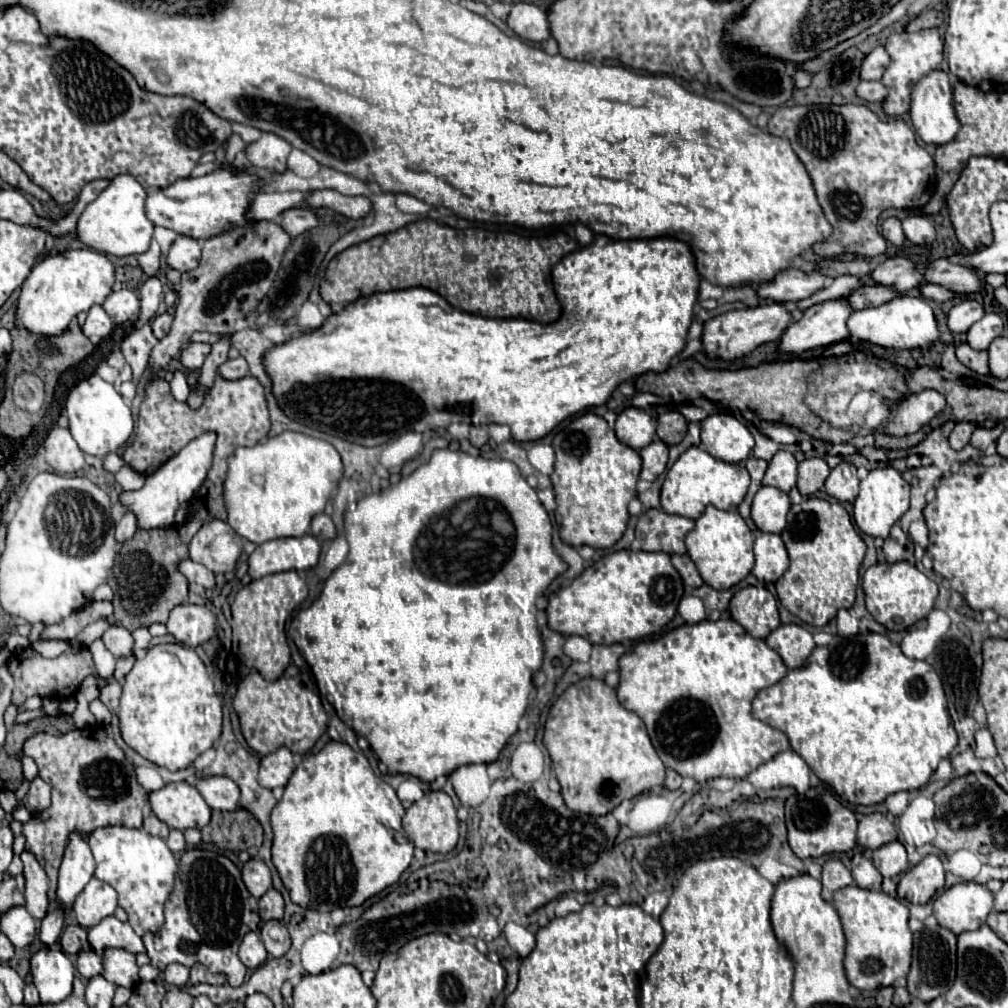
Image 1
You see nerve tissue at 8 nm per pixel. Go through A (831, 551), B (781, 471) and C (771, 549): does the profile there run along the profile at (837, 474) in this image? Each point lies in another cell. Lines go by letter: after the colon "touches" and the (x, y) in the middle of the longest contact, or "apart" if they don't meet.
A: touches (837, 501)
B: apart
C: apart

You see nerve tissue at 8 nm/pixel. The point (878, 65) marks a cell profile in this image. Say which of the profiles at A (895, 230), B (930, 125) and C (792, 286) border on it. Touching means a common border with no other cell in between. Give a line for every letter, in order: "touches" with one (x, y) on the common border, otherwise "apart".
A: apart
B: apart
C: apart

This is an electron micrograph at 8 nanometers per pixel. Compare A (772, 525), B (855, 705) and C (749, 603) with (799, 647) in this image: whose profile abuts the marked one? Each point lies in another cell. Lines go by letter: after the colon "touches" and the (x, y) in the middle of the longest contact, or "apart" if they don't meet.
A: apart
B: touches (805, 662)
C: touches (772, 630)

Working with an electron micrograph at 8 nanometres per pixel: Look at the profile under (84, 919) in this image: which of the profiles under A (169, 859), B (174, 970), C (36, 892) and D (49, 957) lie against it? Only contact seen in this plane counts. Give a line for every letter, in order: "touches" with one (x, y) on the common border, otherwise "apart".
A: touches (110, 886)
B: apart
C: apart
D: apart

